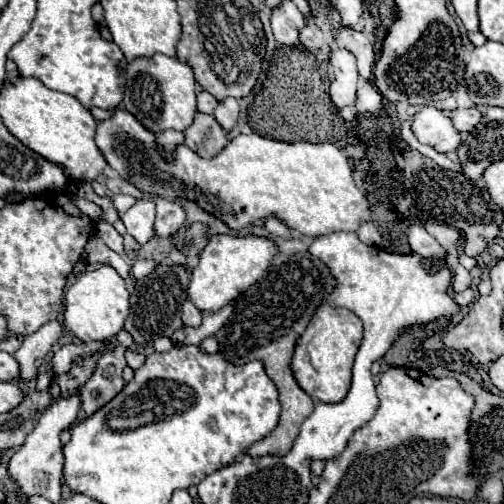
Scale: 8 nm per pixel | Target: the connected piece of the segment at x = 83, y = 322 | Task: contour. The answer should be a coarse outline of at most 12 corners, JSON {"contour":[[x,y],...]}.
{"contour":[[105,265],[65,291],[65,329],[79,341],[113,339],[129,291]]}

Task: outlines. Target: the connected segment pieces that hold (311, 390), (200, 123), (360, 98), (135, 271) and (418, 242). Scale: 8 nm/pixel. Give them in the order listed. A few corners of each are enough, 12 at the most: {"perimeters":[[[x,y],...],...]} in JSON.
{"perimeters":[[[319,305],[291,371],[311,399],[337,403],[351,385],[361,319]],[[197,113],[185,145],[205,159],[229,143],[217,119]],[[371,81],[357,95],[357,113],[377,117],[383,97]],[[135,261],[131,277],[141,279],[149,275],[155,261]],[[423,225],[409,229],[409,245],[427,259],[445,259],[447,251]]]}

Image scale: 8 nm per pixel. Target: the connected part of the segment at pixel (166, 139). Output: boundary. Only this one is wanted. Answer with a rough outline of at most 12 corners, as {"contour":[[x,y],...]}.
{"contour":[[163,131],[157,135],[159,143],[167,153],[175,145],[183,143],[181,131]]}

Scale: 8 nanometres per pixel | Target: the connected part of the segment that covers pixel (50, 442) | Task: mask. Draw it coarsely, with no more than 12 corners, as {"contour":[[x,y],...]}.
{"contour":[[79,395],[53,405],[13,453],[7,473],[19,493],[61,501],[63,445]]}

